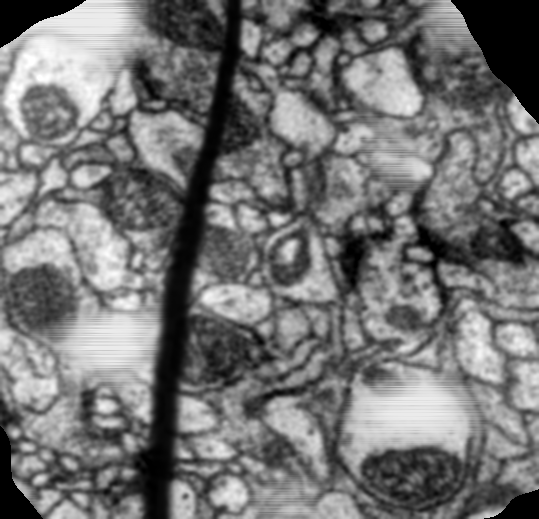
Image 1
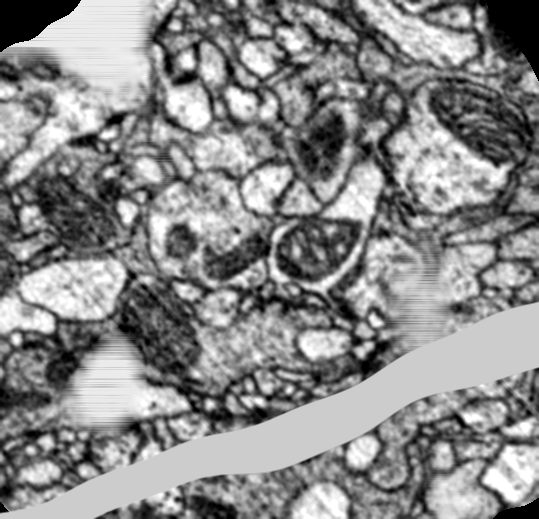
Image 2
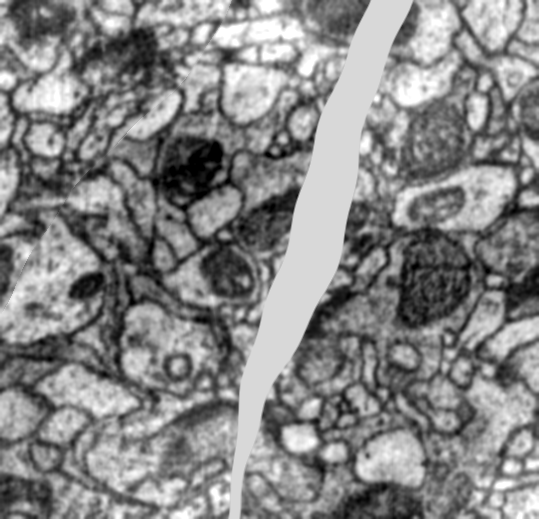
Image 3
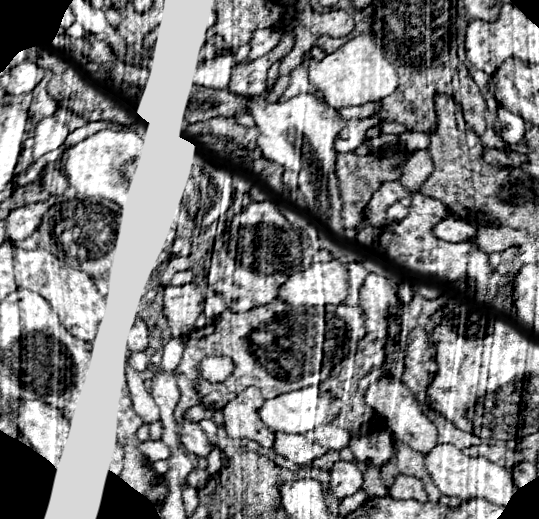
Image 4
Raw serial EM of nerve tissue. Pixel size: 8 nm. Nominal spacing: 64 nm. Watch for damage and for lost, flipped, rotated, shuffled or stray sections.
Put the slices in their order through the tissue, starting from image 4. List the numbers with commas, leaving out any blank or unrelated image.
4, 1, 3, 2

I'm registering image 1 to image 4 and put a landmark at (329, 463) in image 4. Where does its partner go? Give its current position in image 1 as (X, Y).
(215, 474)

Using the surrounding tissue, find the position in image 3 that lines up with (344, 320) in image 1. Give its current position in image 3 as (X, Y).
(159, 289)

